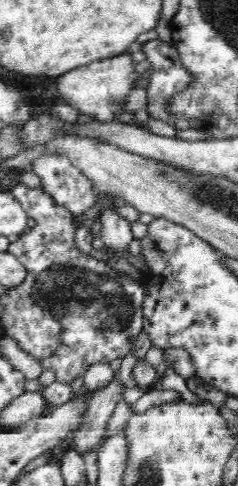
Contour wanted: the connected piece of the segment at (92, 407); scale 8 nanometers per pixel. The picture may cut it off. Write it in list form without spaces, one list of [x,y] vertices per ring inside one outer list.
[[[114,378],[105,389],[89,396],[81,427],[75,431],[74,436],[75,444],[77,444],[76,451],[81,455],[92,454],[105,437],[105,430],[115,405],[119,403],[121,397],[124,397],[126,391],[121,387],[120,381]]]

